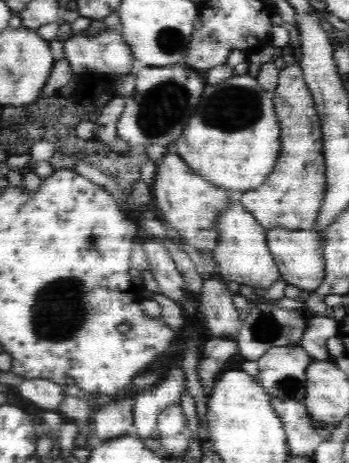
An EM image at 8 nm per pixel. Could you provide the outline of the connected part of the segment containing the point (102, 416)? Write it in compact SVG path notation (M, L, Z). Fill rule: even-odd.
M133 397L106 400L100 405L92 420L94 438L88 442L90 446L127 433L133 434L133 400Z

